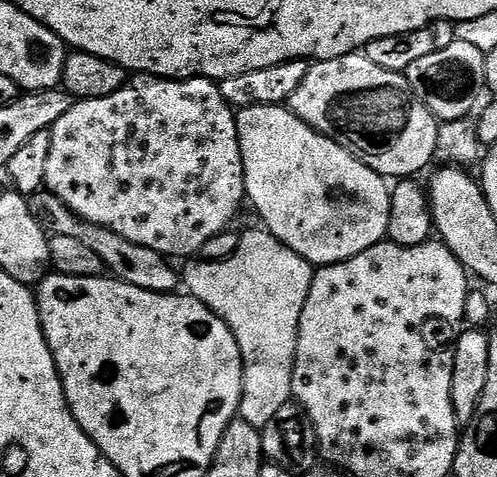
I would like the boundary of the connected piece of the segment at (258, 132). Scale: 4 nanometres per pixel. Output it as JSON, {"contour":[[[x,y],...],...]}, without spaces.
{"contour":[[[251,105],[236,113],[240,150],[244,160],[244,191],[261,217],[263,228],[302,255],[313,267],[342,263],[362,255],[366,247],[385,240],[390,223],[390,185],[350,151],[312,129],[284,105]]]}

